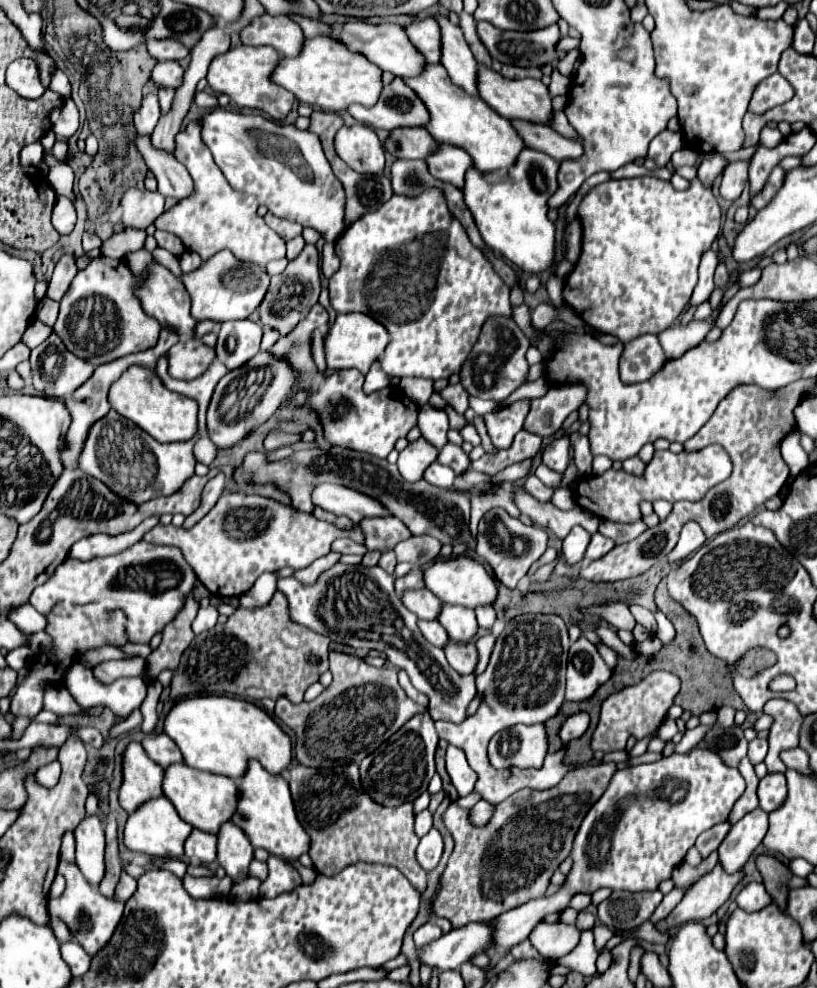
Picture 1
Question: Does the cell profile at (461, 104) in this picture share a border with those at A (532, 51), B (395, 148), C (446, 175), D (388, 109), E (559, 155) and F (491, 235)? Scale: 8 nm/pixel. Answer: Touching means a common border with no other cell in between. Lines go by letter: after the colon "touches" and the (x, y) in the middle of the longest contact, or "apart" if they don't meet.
A: apart
B: touches (431, 135)
C: touches (460, 148)
D: touches (420, 100)
E: touches (519, 133)
F: touches (519, 157)

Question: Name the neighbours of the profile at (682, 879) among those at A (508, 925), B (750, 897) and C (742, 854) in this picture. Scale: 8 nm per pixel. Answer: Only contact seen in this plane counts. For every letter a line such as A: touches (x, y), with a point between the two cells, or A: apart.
A: touches (675, 868)
B: apart
C: touches (718, 856)

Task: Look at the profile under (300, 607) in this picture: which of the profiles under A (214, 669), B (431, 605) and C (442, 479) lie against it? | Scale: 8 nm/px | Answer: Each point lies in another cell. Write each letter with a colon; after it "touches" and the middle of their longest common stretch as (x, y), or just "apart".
A: touches (299, 622)
B: touches (408, 609)
C: apart

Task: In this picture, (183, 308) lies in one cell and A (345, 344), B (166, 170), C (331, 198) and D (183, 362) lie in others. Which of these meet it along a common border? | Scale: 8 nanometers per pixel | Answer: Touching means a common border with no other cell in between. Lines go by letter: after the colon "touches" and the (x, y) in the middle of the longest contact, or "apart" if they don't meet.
A: apart
B: apart
C: apart
D: touches (187, 337)

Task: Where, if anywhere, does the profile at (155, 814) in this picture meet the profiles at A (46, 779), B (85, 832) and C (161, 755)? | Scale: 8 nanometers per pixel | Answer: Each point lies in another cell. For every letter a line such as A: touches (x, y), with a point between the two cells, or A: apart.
A: apart
B: apart
C: apart

